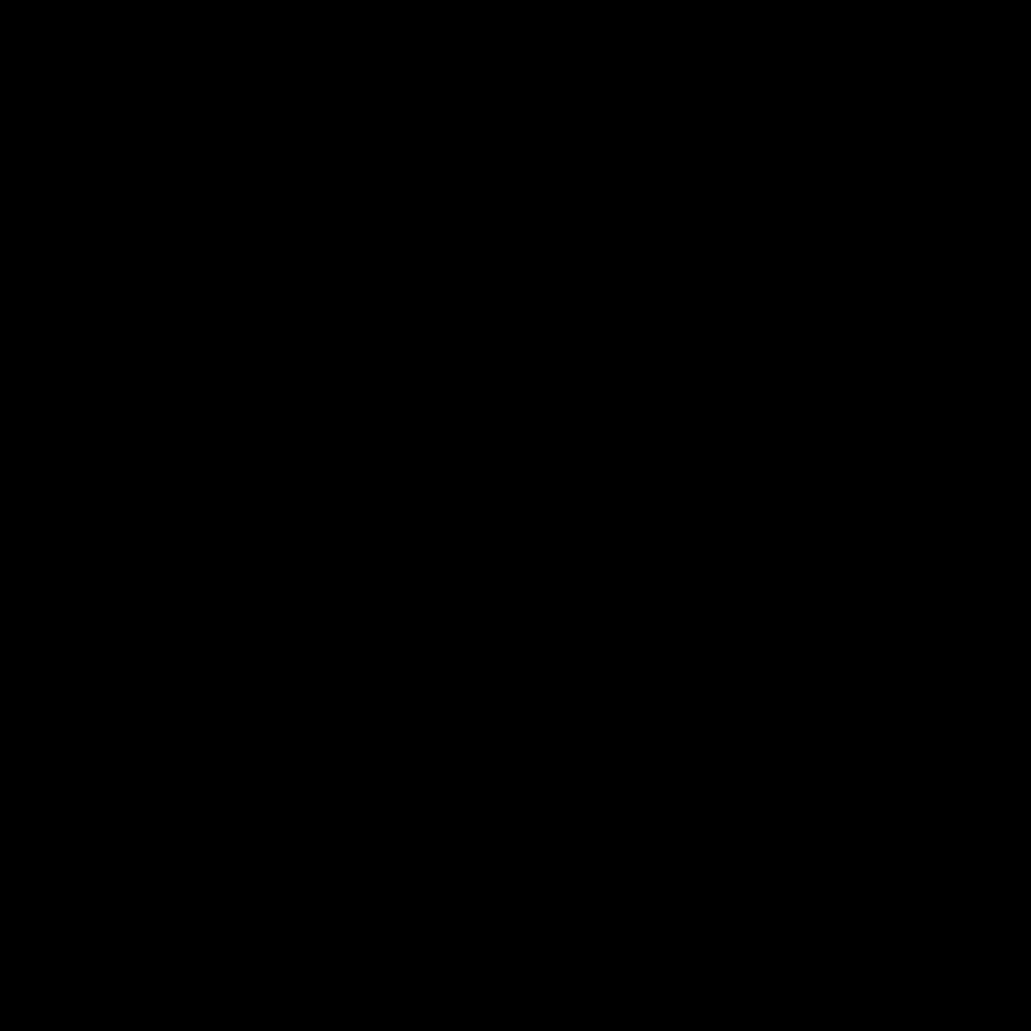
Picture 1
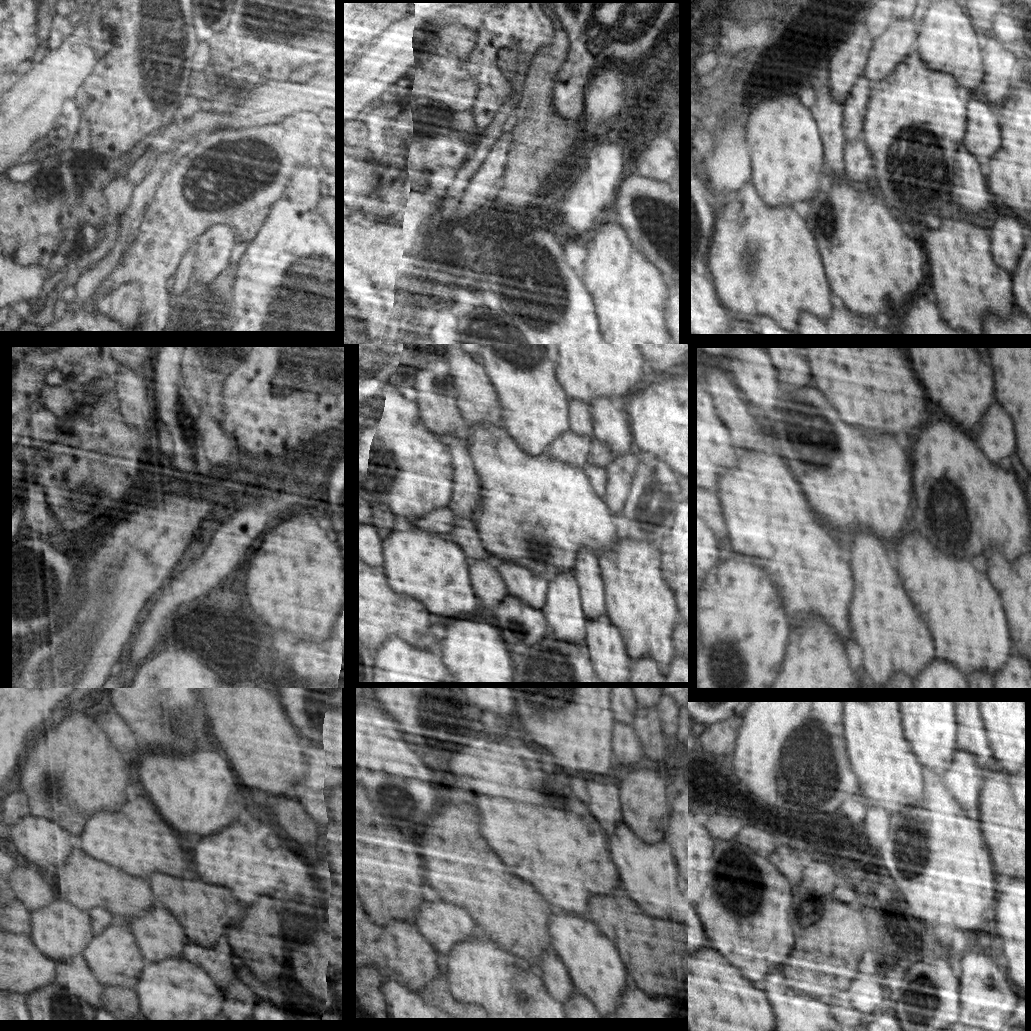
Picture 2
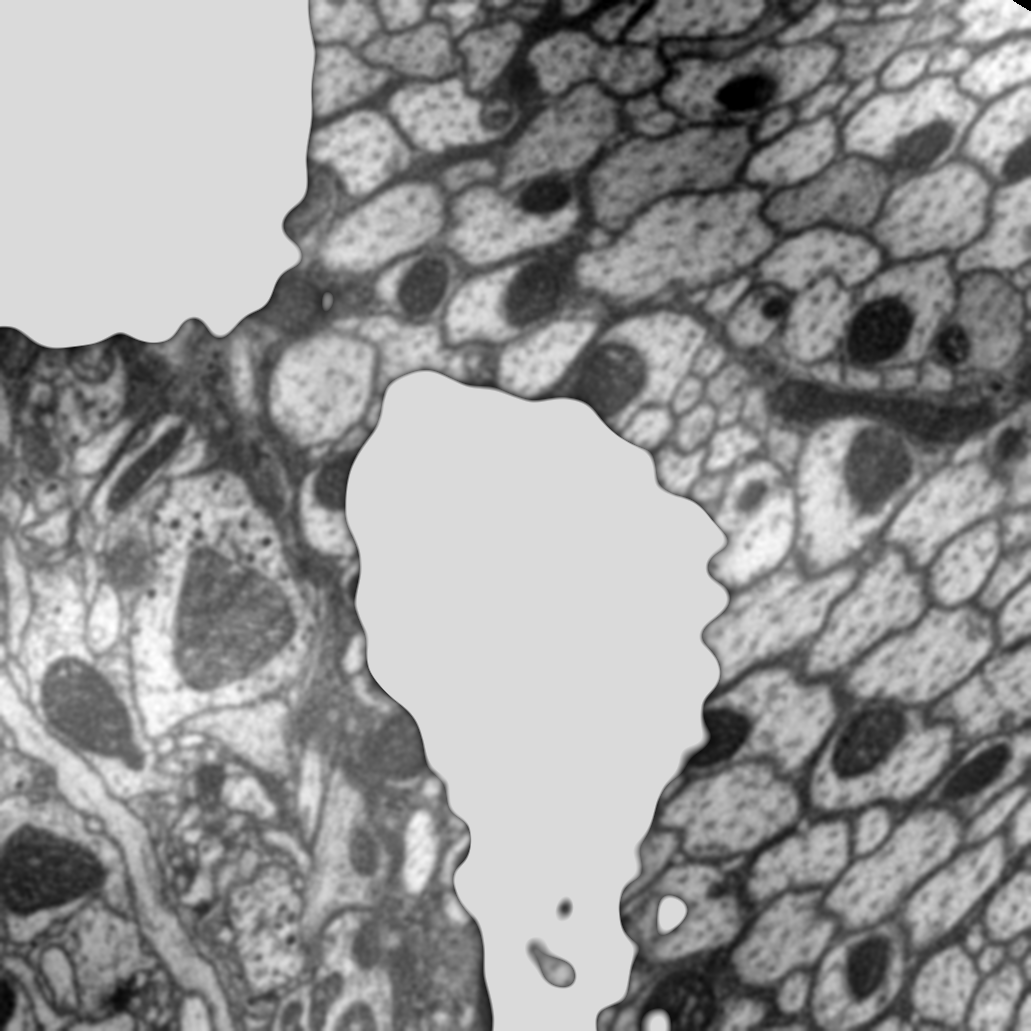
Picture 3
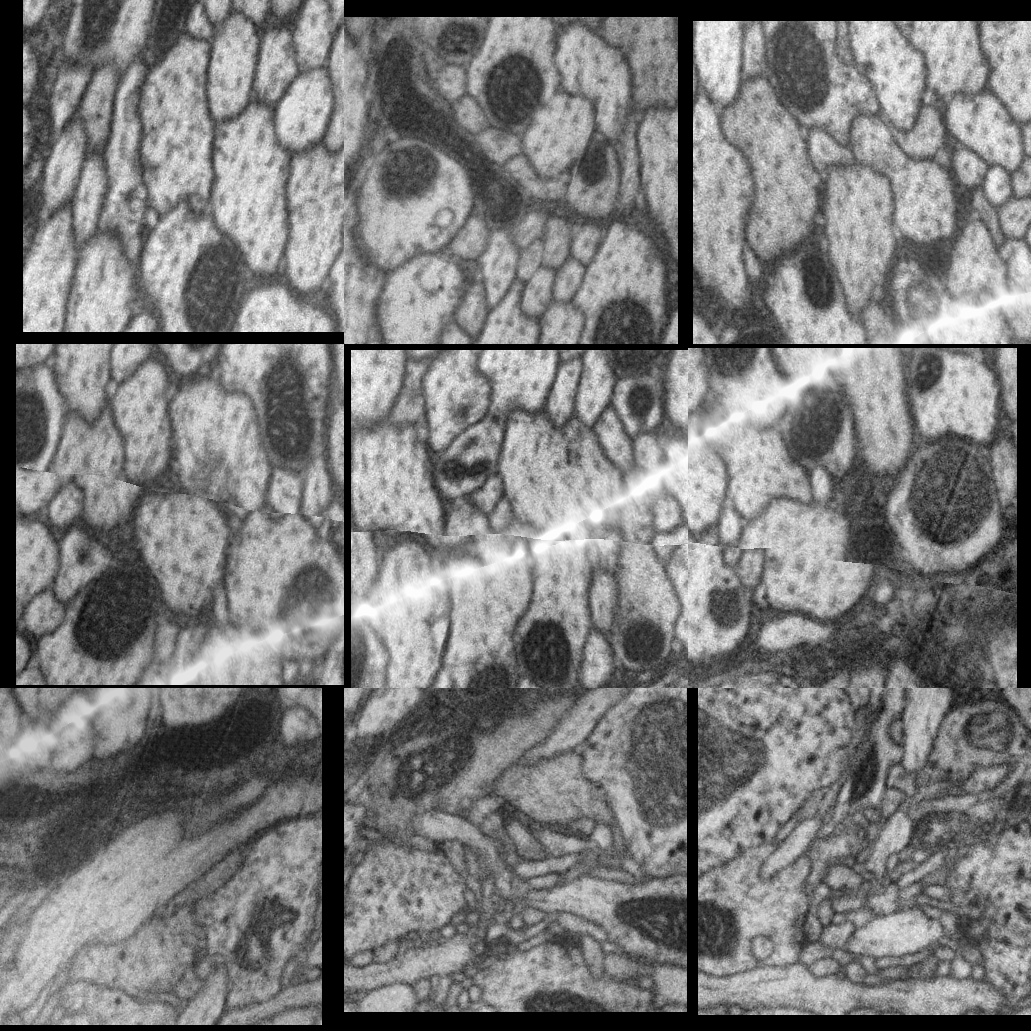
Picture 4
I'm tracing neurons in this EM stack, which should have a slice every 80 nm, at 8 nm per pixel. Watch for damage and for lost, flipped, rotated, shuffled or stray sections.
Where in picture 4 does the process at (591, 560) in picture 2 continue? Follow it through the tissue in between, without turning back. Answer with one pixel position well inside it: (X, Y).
(561, 395)

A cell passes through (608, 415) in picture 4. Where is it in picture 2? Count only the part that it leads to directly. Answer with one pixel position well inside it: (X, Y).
(518, 580)

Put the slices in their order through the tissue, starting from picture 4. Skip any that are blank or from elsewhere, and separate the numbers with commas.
4, 3, 2

